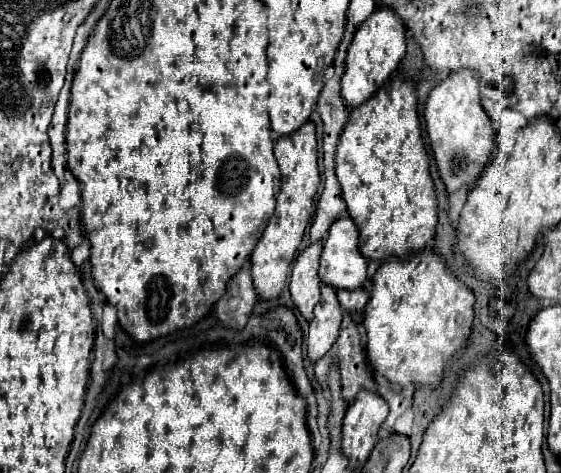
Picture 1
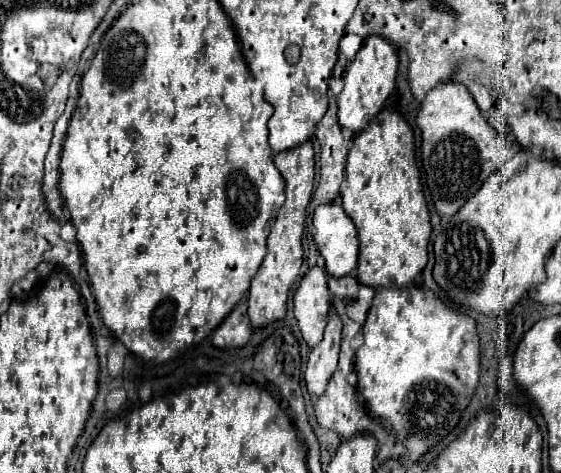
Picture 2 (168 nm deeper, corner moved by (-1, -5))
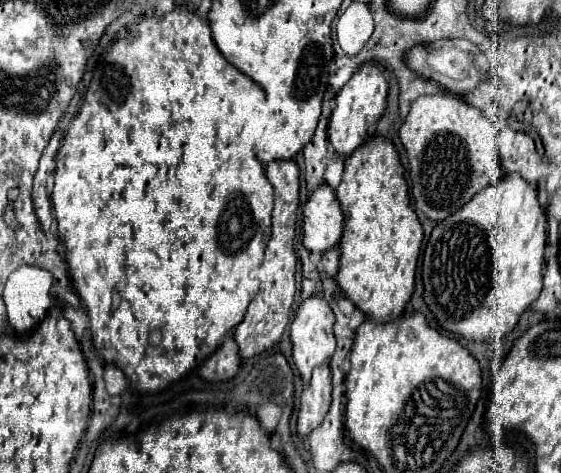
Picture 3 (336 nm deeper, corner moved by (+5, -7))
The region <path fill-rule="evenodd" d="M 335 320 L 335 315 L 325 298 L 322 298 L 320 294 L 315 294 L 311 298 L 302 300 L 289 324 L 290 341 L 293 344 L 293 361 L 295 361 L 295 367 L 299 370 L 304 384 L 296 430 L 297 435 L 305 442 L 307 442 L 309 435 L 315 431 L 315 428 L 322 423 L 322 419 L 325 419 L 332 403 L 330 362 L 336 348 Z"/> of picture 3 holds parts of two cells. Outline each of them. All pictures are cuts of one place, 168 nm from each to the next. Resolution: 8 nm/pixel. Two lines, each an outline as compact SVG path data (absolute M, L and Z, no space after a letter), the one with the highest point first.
M315 294L311 298L302 300L299 308L294 312L294 318L292 318L288 330L290 341L293 344L293 361L295 361L295 367L301 374L304 386L309 385L315 368L322 365L330 366L331 358L333 358L336 348L334 337L335 320L336 318L331 307L320 294Z
M322 365L314 369L310 383L304 386L300 397L297 417L297 435L307 442L309 435L322 423L332 403L332 376L330 366Z

